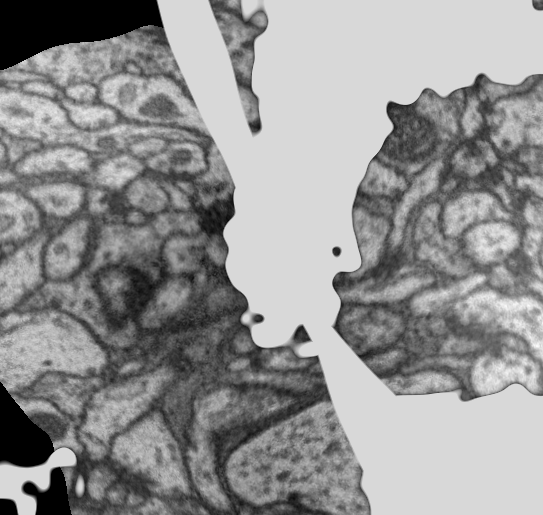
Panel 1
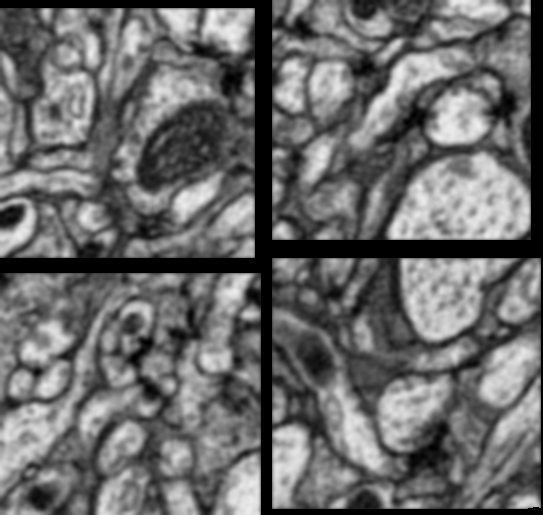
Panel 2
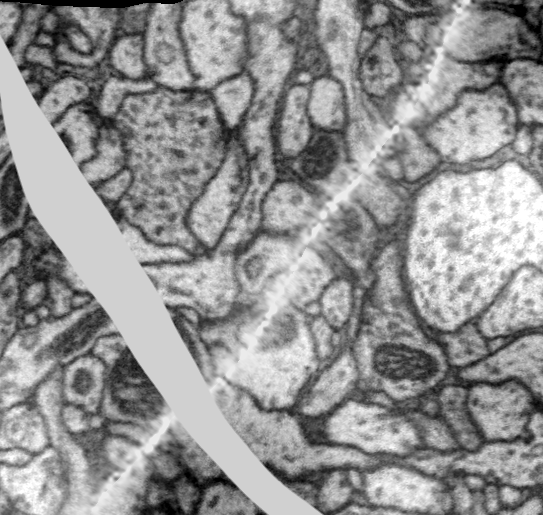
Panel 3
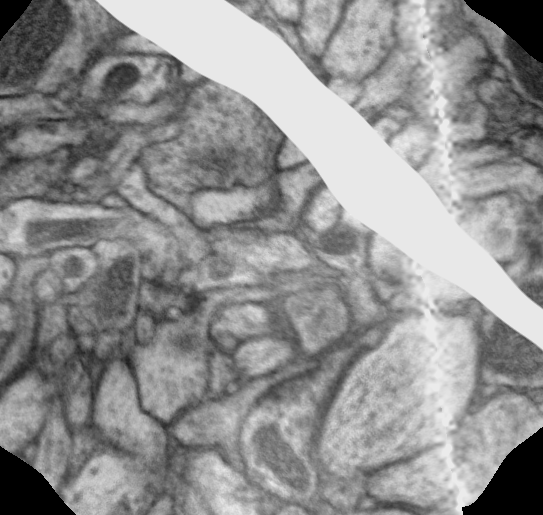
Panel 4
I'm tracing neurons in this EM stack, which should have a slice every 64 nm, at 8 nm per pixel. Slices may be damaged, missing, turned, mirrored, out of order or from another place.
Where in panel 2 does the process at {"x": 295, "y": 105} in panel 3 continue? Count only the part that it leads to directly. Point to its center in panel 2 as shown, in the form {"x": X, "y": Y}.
{"x": 288, "y": 93}

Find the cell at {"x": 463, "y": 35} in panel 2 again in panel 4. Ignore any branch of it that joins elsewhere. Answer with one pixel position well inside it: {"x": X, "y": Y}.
{"x": 487, "y": 153}

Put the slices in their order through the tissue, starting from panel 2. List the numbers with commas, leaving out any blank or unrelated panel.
2, 1, 4, 3

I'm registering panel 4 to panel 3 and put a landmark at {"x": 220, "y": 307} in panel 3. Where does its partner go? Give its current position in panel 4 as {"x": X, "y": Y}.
{"x": 169, "y": 278}

